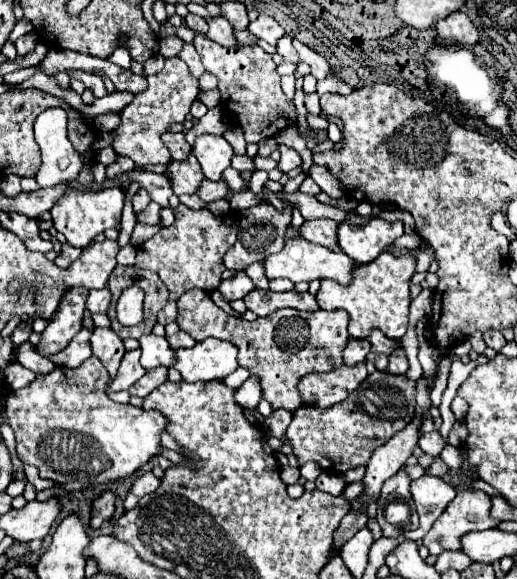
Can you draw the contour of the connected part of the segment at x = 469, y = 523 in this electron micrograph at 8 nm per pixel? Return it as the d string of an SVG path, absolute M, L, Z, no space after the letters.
M457 490L457 500L451 500L445 508L445 512L435 520L435 524L429 528L429 532L423 536L423 546L429 548L429 554L439 556L445 550L459 550L459 538L465 532L471 530L489 530L499 524L499 520L489 516L489 494L483 490Z

